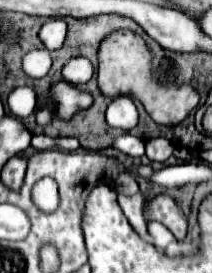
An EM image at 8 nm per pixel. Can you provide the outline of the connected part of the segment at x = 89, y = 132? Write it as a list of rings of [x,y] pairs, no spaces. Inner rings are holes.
[[[91,78],[87,84],[81,86],[81,90],[85,90],[93,96],[93,104],[87,110],[79,110],[73,118],[51,122],[45,128],[35,124],[35,116],[23,118],[23,124],[27,126],[27,130],[31,134],[47,134],[47,136],[53,136],[53,138],[73,136],[87,150],[109,148],[113,138],[117,136],[117,132],[113,128],[109,128],[107,122],[105,122],[105,108],[107,108],[105,100],[109,100],[109,98],[105,98],[97,90],[97,78]]]

